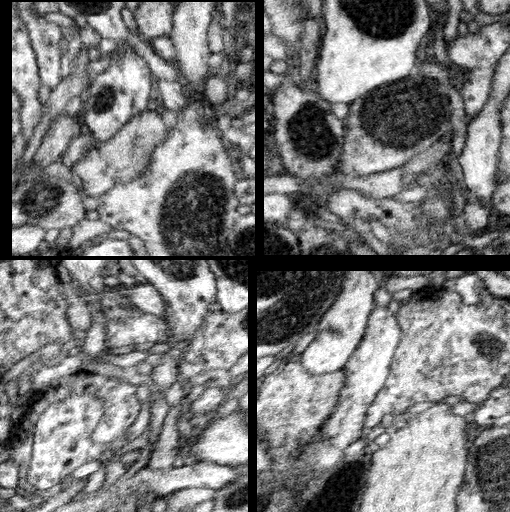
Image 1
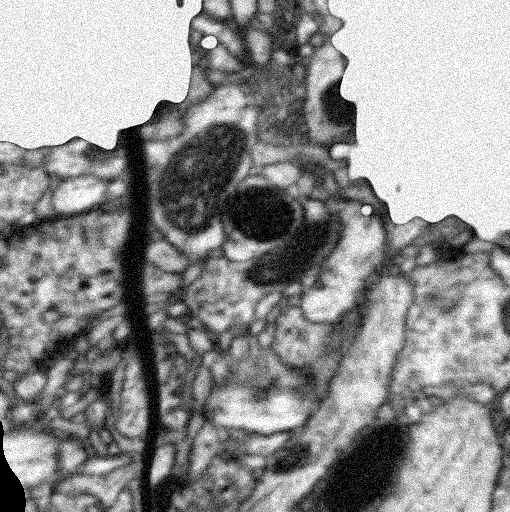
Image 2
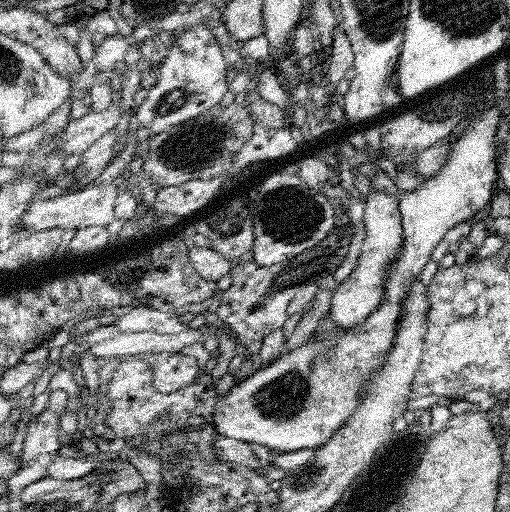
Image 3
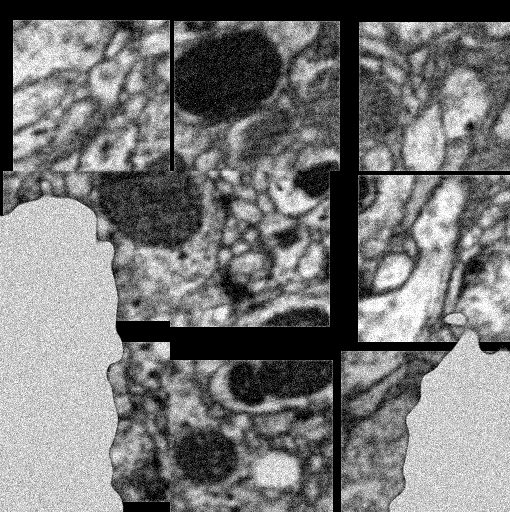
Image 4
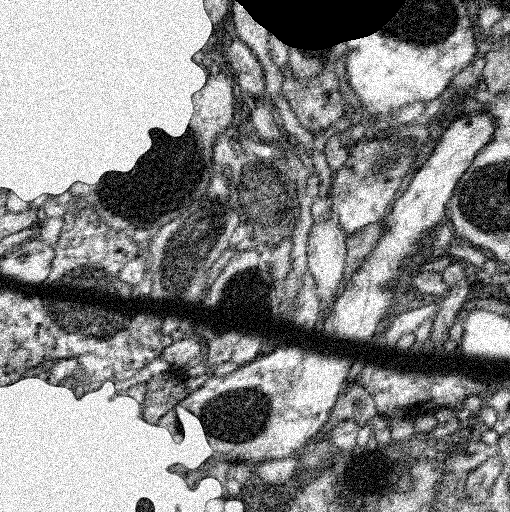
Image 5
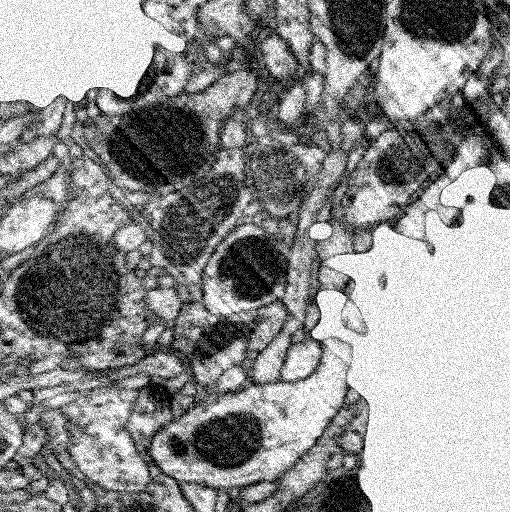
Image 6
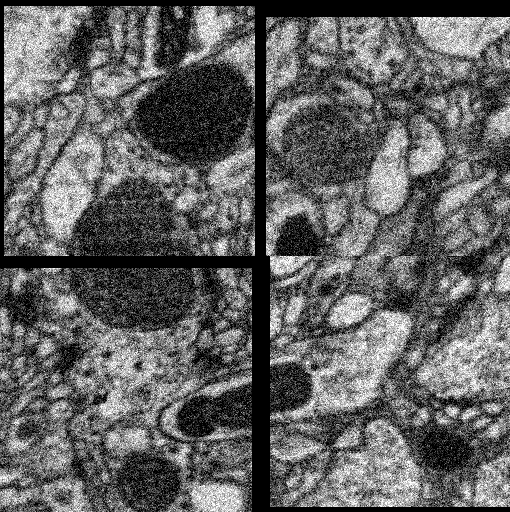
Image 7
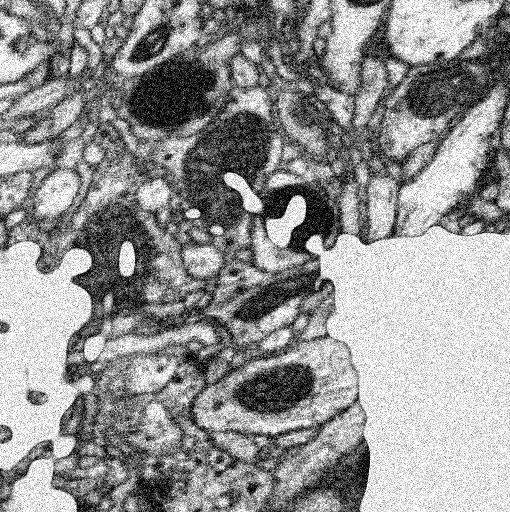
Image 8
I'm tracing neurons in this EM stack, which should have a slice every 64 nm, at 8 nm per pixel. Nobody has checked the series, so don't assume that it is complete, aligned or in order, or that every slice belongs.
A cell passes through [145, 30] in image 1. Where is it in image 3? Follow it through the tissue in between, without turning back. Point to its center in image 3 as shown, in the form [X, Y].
[246, 19]

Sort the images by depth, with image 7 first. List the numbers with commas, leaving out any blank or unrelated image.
7, 4, 5, 6, 8, 3, 2, 1

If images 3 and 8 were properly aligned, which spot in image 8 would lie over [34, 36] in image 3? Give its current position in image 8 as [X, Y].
[20, 3]

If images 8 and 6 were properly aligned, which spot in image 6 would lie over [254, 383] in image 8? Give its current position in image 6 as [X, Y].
[211, 430]

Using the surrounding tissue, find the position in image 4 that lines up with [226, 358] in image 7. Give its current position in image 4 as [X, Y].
[255, 284]

